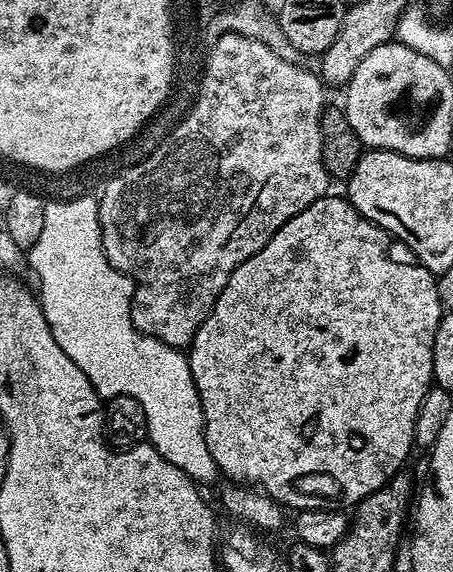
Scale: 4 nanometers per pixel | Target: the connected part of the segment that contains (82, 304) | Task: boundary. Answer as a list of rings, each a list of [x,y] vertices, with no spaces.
[[[94,196],[77,197],[71,201],[48,201],[45,204],[45,227],[37,243],[30,249],[35,252],[35,262],[30,265],[34,276],[47,273],[51,281],[51,320],[55,321],[53,333],[63,333],[61,351],[85,371],[85,379],[93,383],[101,399],[132,397],[141,403],[147,420],[147,435],[150,444],[173,467],[180,469],[186,477],[206,487],[214,477],[220,476],[213,455],[207,450],[203,430],[203,408],[193,383],[193,371],[188,354],[183,349],[161,343],[141,331],[131,318],[131,300],[135,297],[135,282],[117,271],[109,263],[103,250],[101,227],[99,226],[99,202]]]

